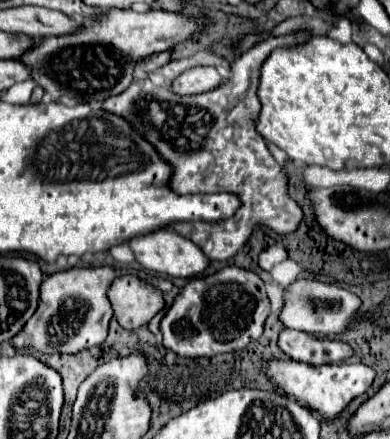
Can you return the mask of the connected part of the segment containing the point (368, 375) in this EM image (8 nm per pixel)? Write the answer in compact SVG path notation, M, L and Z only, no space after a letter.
M274 360L268 362L266 374L288 394L296 396L300 404L318 410L324 418L336 418L338 412L342 412L348 402L368 390L374 378L374 370L370 366L364 366L362 362L352 364L324 364L324 366L312 366L304 362L290 362L290 360Z

